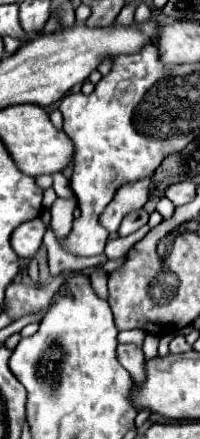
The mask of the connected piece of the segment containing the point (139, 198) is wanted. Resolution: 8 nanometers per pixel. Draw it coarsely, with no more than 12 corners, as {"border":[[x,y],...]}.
{"border":[[149,179],[127,183],[101,213],[99,223],[109,233],[119,229],[129,211],[149,199]]}

